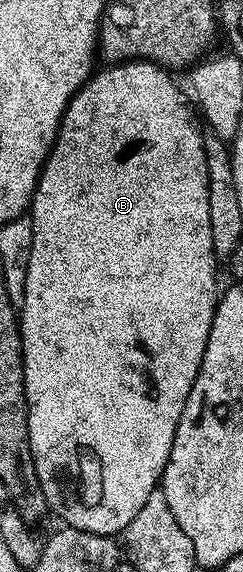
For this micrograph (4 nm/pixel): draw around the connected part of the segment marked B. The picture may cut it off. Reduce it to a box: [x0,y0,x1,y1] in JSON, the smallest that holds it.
[20,59,220,537]

